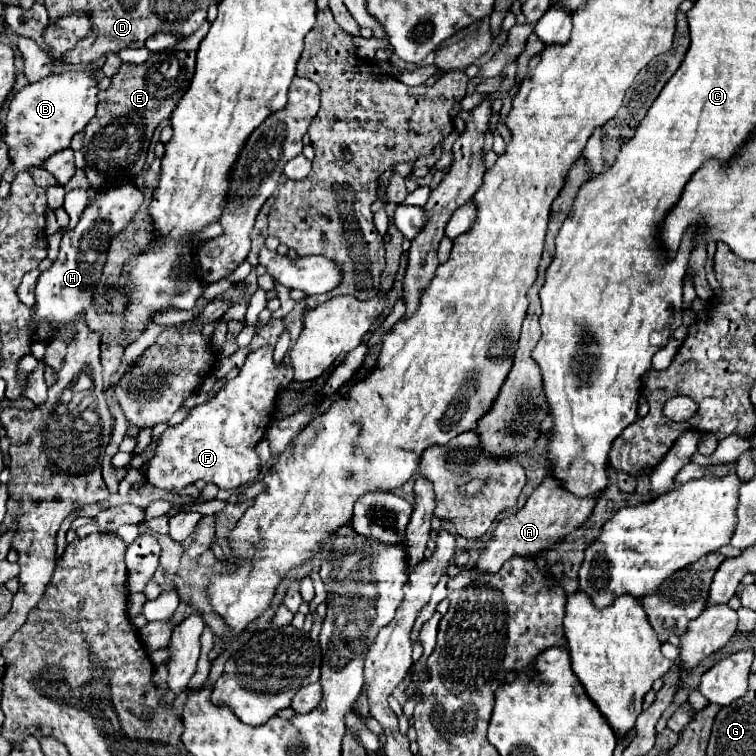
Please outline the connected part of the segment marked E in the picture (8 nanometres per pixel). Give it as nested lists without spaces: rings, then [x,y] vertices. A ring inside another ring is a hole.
[[[154,52],[144,64],[122,64],[112,76],[110,88],[98,92],[98,112],[84,130],[82,148],[88,162],[84,172],[94,188],[100,190],[106,184],[134,182],[146,162],[154,130],[172,114],[176,102],[186,94],[194,74],[194,62],[194,52]]]

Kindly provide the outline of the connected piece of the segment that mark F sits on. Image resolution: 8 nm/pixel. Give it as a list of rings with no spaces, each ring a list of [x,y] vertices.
[[[260,348],[256,352],[250,352],[246,358],[246,364],[242,366],[240,374],[234,380],[228,380],[208,402],[192,408],[182,424],[178,424],[176,428],[166,428],[166,432],[158,440],[156,454],[150,460],[150,468],[148,468],[148,482],[152,486],[168,492],[180,492],[190,484],[204,480],[208,484],[216,484],[220,490],[234,490],[240,484],[246,484],[258,478],[262,460],[256,454],[256,444],[264,438],[272,422],[278,390],[286,374],[284,364],[280,366],[274,364],[272,352],[274,348]]]

